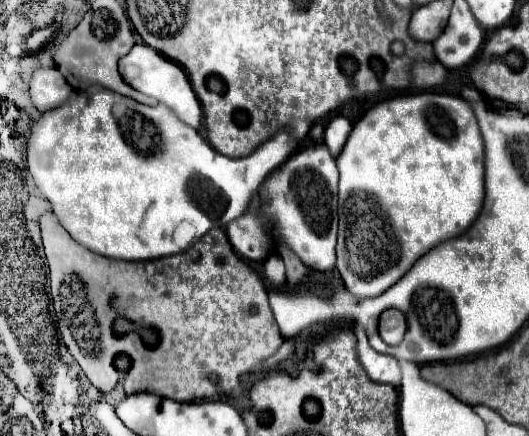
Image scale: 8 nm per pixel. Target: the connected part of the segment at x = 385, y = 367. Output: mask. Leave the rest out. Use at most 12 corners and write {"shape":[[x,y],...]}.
{"shape":[[358,332],[358,358],[366,374],[380,384],[400,386],[394,356],[374,352]]}

